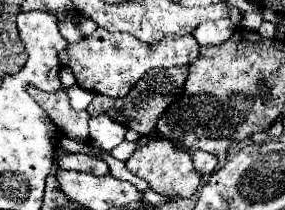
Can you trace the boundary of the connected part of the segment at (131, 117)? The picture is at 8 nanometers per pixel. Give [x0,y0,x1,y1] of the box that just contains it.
[88,66,188,136]

